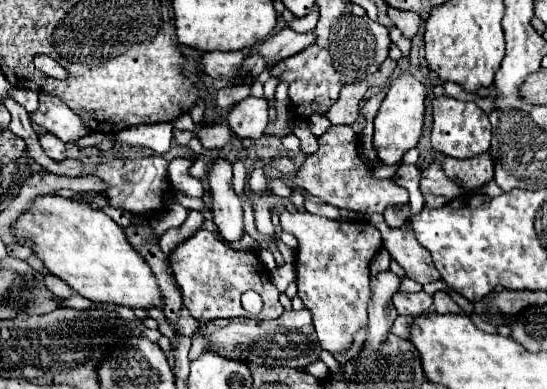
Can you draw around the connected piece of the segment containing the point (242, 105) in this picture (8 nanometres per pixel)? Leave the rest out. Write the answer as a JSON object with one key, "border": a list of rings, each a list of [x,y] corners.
{"border":[[[248,96],[238,102],[234,110],[228,114],[230,128],[240,138],[260,138],[268,124],[268,102],[266,98]]]}

